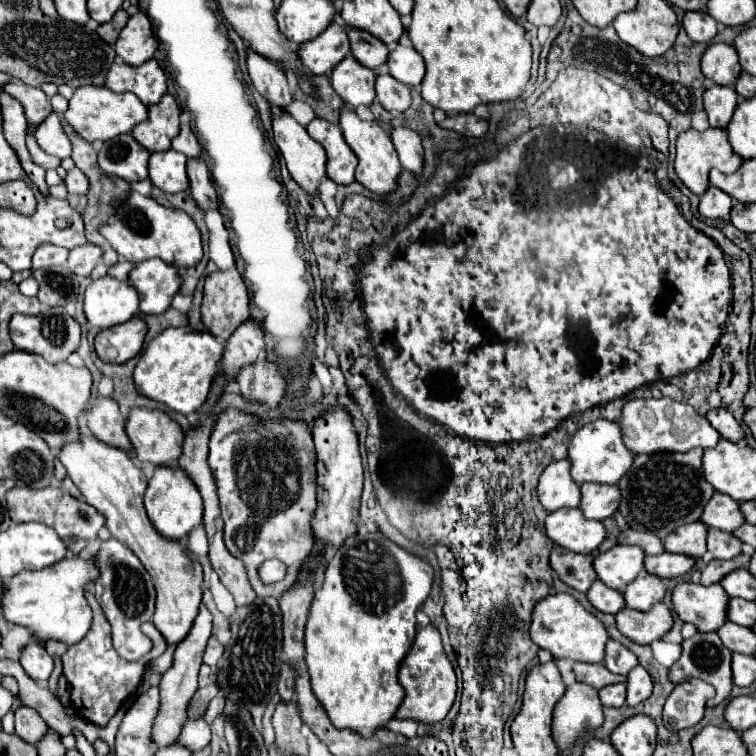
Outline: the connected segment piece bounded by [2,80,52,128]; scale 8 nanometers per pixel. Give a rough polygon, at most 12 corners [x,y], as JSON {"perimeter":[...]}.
{"perimeter":[[8,82],[2,88],[24,106],[30,126],[36,128],[52,112],[40,88]]}

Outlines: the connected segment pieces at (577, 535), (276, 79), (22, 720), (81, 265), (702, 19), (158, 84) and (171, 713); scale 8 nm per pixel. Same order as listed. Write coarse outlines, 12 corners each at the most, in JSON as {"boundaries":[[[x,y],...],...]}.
{"boundaries":[[[580,508],[548,514],[544,528],[554,544],[592,554],[606,536],[604,524]],[[246,48],[246,66],[256,90],[274,110],[292,104],[286,72]],[[34,708],[14,710],[16,734],[28,744],[40,742],[48,732]],[[92,244],[72,248],[68,268],[90,276],[102,256]],[[686,12],[682,26],[694,42],[718,32],[708,12]],[[156,60],[114,62],[106,86],[132,92],[142,104],[160,102],[168,78]],[[202,604],[192,630],[162,674],[158,748],[172,744],[198,688],[198,668],[212,636]]]}

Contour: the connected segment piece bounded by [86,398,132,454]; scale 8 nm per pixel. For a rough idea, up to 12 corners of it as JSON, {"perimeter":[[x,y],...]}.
{"perimeter":[[98,400],[88,428],[104,444],[132,452],[114,400]]}

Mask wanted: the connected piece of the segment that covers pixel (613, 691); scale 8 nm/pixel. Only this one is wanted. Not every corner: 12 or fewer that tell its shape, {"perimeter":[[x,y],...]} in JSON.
{"perimeter":[[626,684],[598,690],[602,706],[620,708],[626,702]]}

